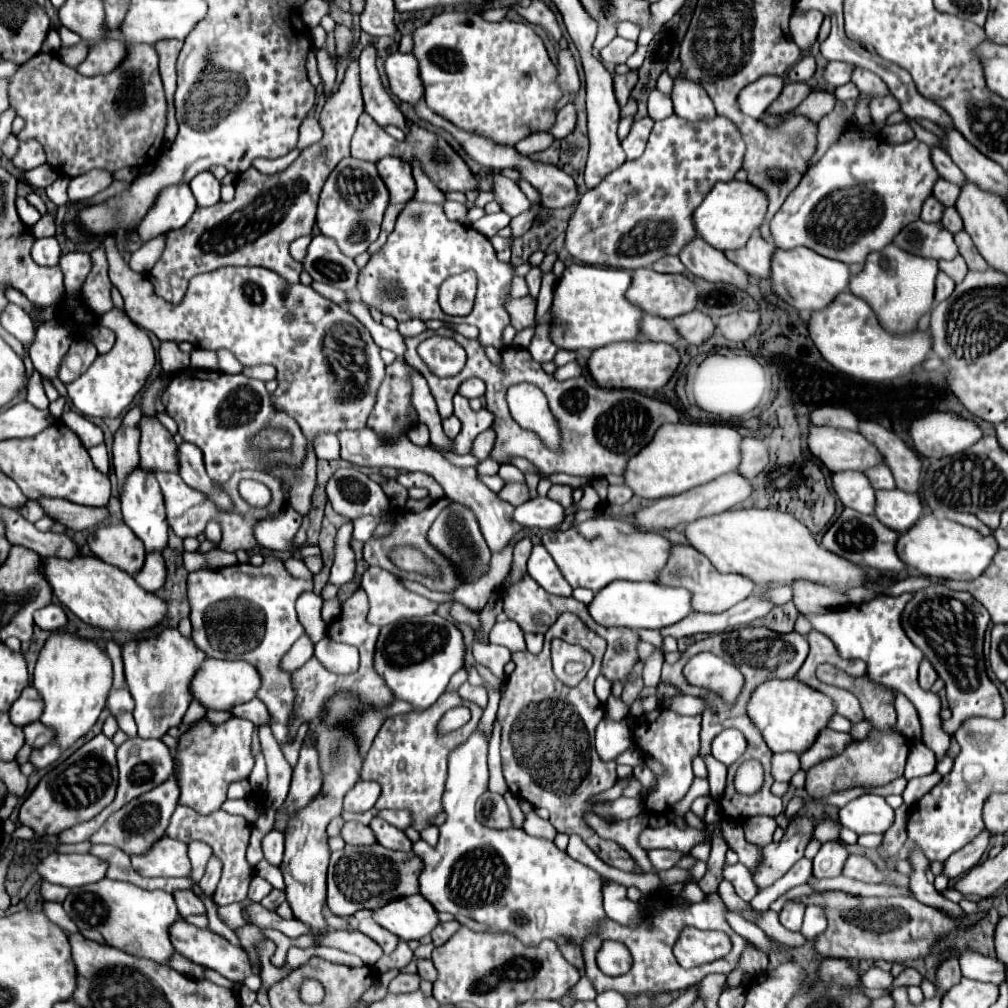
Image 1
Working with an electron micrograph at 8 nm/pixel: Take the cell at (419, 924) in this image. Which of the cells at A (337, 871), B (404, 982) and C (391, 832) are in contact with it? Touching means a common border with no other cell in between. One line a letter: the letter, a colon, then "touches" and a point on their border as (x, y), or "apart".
A: touches (394, 899)
B: apart
C: apart

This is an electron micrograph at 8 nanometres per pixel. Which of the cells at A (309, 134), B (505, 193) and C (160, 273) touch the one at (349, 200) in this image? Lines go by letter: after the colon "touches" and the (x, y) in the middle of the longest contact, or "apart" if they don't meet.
A: apart
B: apart
C: touches (324, 185)

